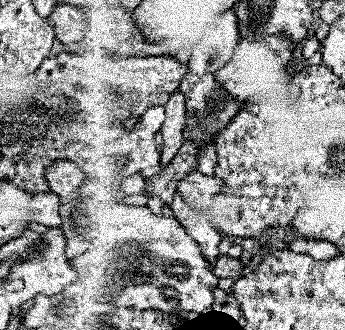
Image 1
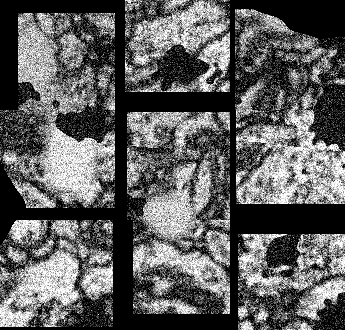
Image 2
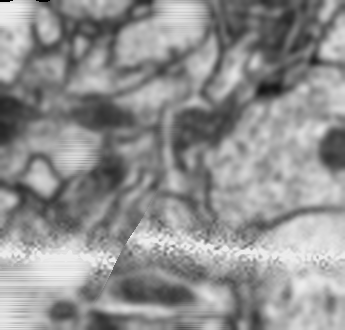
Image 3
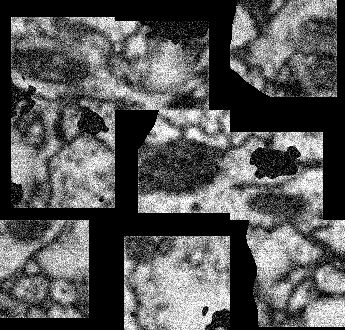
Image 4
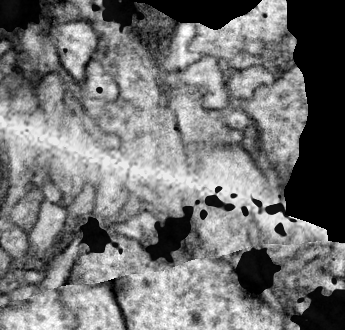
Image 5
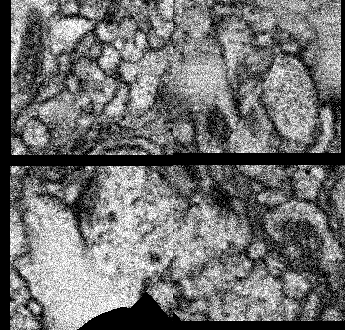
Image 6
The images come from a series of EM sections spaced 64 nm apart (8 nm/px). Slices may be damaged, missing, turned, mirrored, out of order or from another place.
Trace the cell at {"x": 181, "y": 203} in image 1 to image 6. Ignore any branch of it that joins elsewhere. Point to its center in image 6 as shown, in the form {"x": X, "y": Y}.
{"x": 118, "y": 108}

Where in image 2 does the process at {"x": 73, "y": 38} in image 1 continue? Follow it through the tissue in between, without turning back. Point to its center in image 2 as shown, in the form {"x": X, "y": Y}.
{"x": 73, "y": 52}

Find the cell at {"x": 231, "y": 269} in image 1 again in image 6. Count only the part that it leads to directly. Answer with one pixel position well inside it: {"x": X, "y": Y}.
{"x": 35, "y": 134}

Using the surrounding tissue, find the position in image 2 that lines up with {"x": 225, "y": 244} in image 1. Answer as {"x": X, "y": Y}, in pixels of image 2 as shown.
{"x": 249, "y": 307}

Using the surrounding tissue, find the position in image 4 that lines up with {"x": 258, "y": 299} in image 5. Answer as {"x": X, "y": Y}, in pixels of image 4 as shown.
{"x": 186, "y": 99}

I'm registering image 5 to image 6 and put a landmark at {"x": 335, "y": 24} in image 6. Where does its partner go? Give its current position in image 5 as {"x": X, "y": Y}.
{"x": 271, "y": 106}

